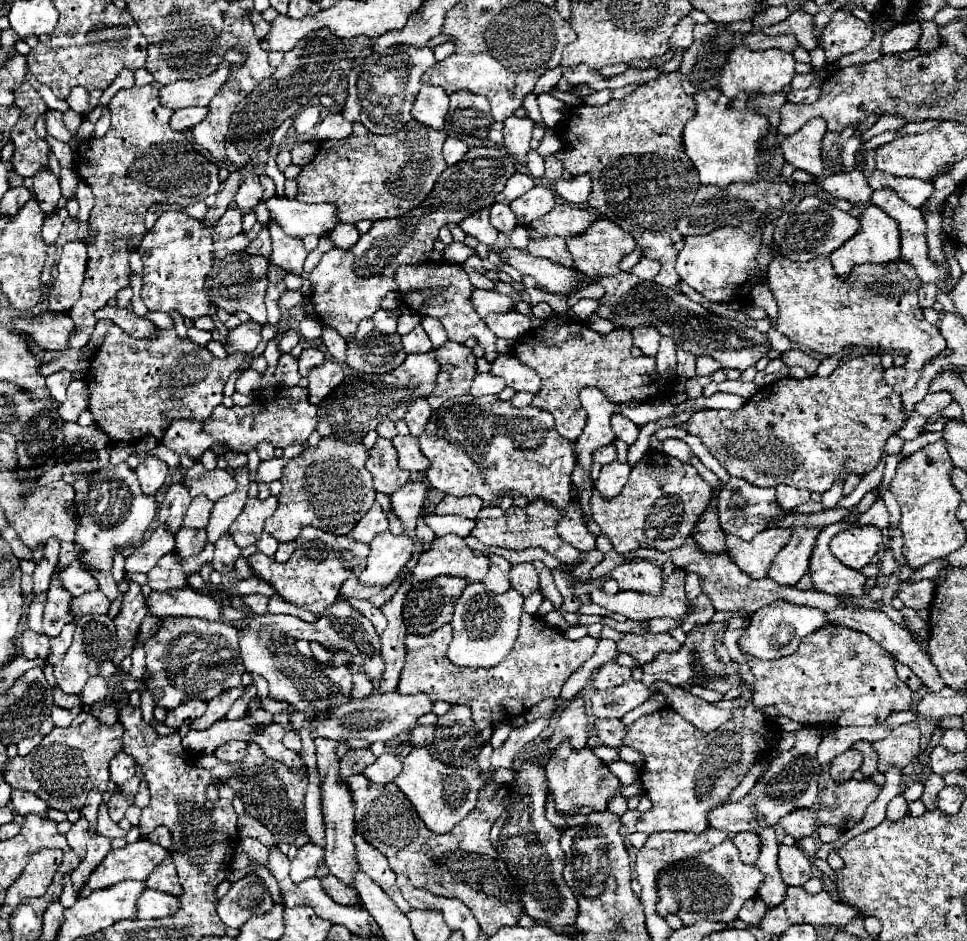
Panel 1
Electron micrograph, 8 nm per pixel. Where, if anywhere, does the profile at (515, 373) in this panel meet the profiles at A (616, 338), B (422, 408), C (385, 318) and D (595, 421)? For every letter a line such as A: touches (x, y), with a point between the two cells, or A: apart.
A: touches (533, 370)
B: apart
C: apart
D: apart

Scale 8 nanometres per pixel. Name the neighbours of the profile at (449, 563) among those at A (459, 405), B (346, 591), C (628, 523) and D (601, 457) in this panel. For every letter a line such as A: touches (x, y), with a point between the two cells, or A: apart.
A: apart
B: apart
C: apart
D: apart

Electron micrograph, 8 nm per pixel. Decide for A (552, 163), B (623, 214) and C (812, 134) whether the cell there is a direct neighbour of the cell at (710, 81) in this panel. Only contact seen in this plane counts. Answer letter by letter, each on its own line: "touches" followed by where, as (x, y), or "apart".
A: apart
B: touches (682, 86)
C: apart

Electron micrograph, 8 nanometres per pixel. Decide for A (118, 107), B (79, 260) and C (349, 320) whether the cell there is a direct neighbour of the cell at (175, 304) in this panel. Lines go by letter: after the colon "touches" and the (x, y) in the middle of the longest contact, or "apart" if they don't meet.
A: touches (141, 240)
B: apart
C: apart

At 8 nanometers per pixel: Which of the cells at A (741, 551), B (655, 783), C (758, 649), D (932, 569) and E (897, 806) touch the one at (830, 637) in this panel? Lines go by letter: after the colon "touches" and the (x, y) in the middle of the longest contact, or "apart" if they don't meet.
A: apart
B: touches (760, 709)
C: touches (785, 655)
D: apart
E: apart

